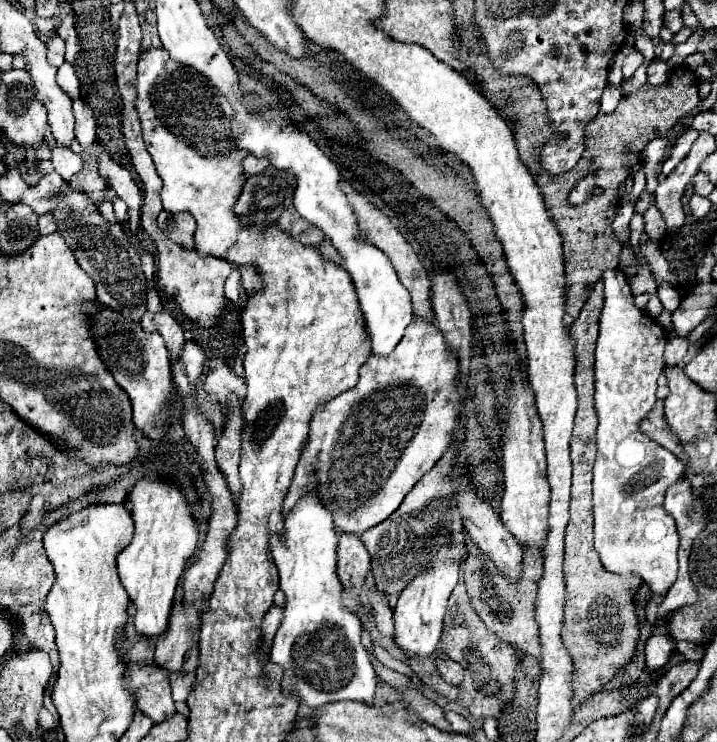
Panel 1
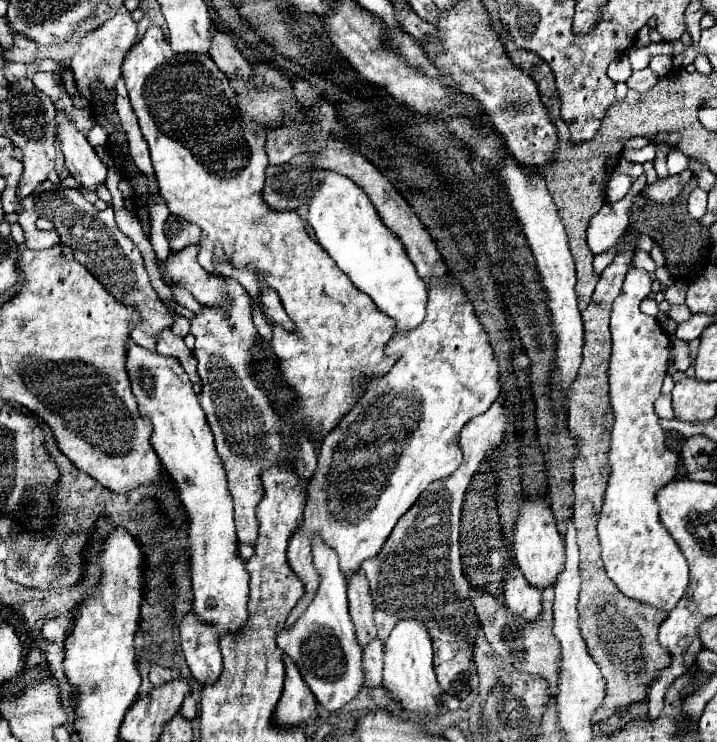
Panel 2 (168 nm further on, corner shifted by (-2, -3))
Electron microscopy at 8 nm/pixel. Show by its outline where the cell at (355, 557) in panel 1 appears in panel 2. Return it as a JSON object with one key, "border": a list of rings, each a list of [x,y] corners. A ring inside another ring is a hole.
{"border":[[[358,569],[358,573],[354,573],[348,579],[348,601],[350,601],[350,617],[356,625],[360,645],[364,647],[372,639],[376,639],[376,625],[372,619],[374,603],[370,595],[370,585],[362,569]]]}

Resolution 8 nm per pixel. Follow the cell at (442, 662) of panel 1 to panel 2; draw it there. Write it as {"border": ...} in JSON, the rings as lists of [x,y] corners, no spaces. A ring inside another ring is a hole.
{"border":[[[498,397],[498,401],[494,401],[486,413],[482,413],[482,415],[474,417],[470,423],[466,423],[460,433],[460,441],[458,441],[458,445],[464,453],[460,467],[452,475],[430,483],[426,487],[426,491],[422,491],[422,495],[418,497],[416,505],[412,505],[400,517],[394,531],[390,533],[388,541],[382,545],[380,553],[362,563],[362,569],[366,571],[366,577],[370,581],[374,605],[378,609],[396,613],[398,617],[420,617],[422,621],[426,621],[426,627],[430,629],[430,635],[434,641],[434,671],[436,671],[438,683],[448,695],[454,695],[458,699],[468,697],[478,681],[474,667],[470,665],[470,641],[474,641],[474,625],[478,625],[478,617],[476,617],[474,607],[468,599],[471,585],[462,573],[462,555],[460,555],[460,543],[458,543],[460,509],[462,509],[466,487],[468,487],[472,475],[478,471],[480,461],[488,453],[492,453],[492,449],[502,441],[506,421],[508,421],[508,415],[502,405],[502,397]]]}

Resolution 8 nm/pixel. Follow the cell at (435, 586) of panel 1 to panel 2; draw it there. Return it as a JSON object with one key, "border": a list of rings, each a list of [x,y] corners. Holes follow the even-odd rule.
{"border":[[[402,619],[384,643],[384,687],[408,711],[438,713],[440,685],[432,669],[432,637],[420,619]]]}

